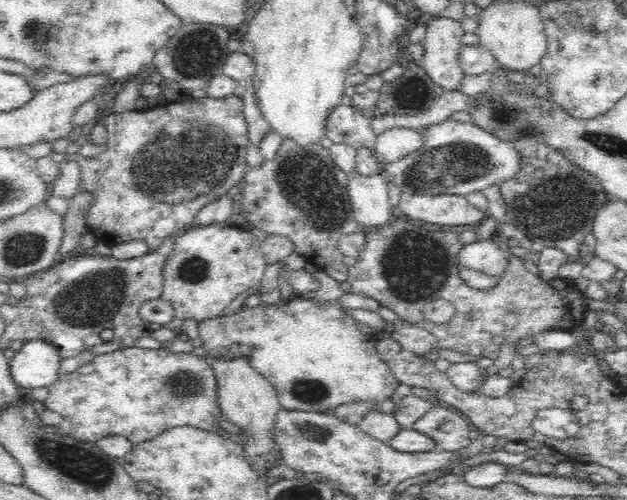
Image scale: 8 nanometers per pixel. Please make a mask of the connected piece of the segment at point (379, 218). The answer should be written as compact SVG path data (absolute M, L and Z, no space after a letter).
M356 171L348 175L347 194L354 212L355 220L362 230L369 230L375 226L387 226L393 218L395 207L389 202L388 186L383 175L372 174L371 176L359 175Z

